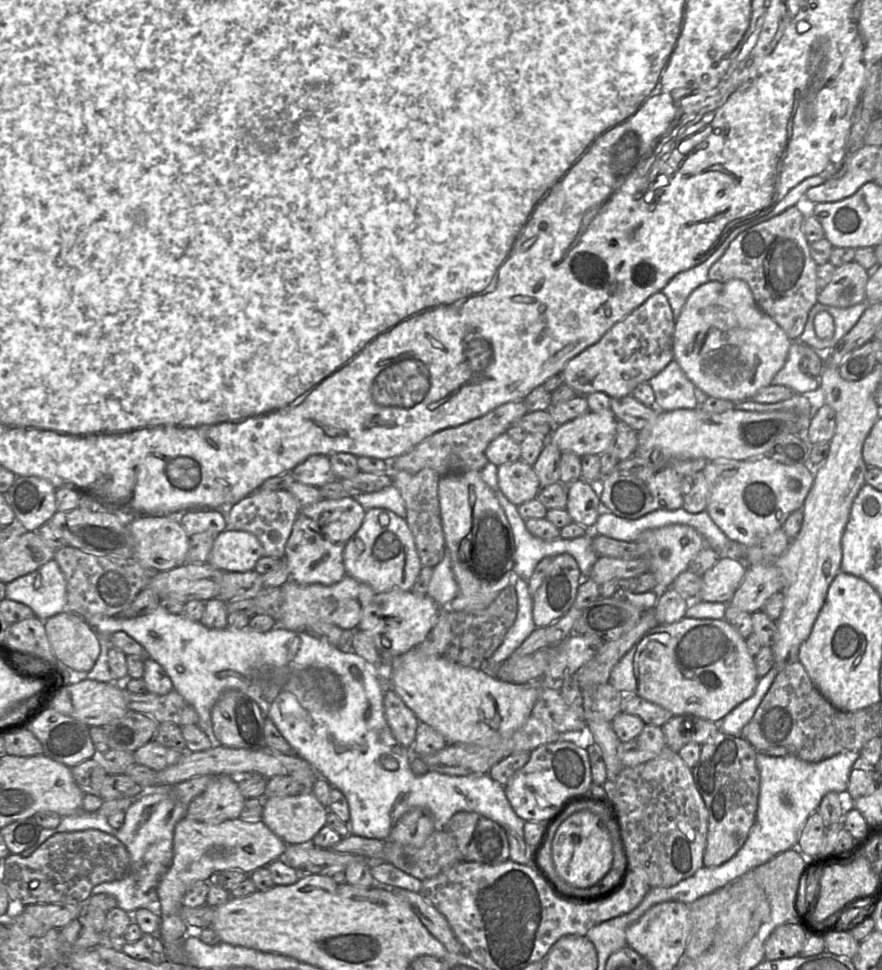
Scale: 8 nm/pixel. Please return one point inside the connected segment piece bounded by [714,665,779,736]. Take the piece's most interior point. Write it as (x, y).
(733, 723)

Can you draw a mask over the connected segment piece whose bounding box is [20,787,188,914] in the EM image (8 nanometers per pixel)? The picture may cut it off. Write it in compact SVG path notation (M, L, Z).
M171 787L145 790L125 811L124 824L119 830L110 826L107 817L97 817L88 812L64 816L56 828L42 828L36 843L20 855L23 857L32 855L40 845L57 833L94 829L113 835L125 845L131 858L131 871L122 881L119 880L119 883L112 881L96 885L91 891L92 895L105 893L113 896L117 901L117 907L129 914L140 908L158 911L157 886L172 864L175 826L186 816L188 806L170 794L169 788Z

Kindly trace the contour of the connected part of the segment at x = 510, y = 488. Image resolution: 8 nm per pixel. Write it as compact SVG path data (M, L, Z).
M521 459L498 466L497 482L504 496L516 506L537 498L541 490L533 466Z

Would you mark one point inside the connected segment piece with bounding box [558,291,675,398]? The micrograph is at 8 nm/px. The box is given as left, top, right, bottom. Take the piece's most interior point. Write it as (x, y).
(637, 348)

